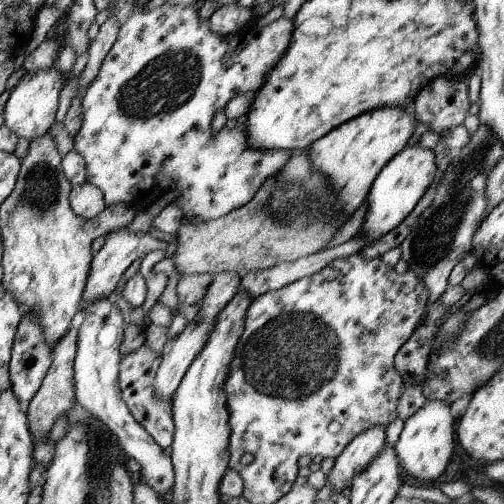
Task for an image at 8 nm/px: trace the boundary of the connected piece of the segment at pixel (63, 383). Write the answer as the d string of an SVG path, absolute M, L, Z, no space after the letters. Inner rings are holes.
M78 323L71 325L67 334L56 344L51 346L54 362L43 380L42 386L36 392L34 398L29 403L28 420L31 421L31 432L34 438L49 438L50 430L60 414L66 414L74 408L75 390L74 390L74 361L78 344Z

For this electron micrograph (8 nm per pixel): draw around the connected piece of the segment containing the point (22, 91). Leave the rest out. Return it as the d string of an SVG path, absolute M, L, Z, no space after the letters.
M56 67L40 70L40 72L26 72L18 84L8 93L8 100L1 113L4 117L3 124L19 138L26 138L28 141L49 133L54 120L56 120L62 86L65 86L64 78Z

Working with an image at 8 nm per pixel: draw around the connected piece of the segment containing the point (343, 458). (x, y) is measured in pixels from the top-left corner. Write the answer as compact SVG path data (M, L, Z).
M384 426L368 428L343 451L342 455L338 456L327 476L336 494L342 495L346 488L350 488L354 476L362 474L368 468L368 464L384 450L385 430Z

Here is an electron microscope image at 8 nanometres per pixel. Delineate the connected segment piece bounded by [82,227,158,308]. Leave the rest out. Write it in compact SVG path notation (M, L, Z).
M120 227L120 230L112 231L106 236L107 243L96 253L92 263L91 276L87 279L86 290L83 292L82 308L86 306L90 308L92 304L96 304L96 300L108 299L108 294L114 290L114 286L118 284L118 280L134 260L153 250L158 250L158 238L152 238L151 233L130 232L128 228Z

